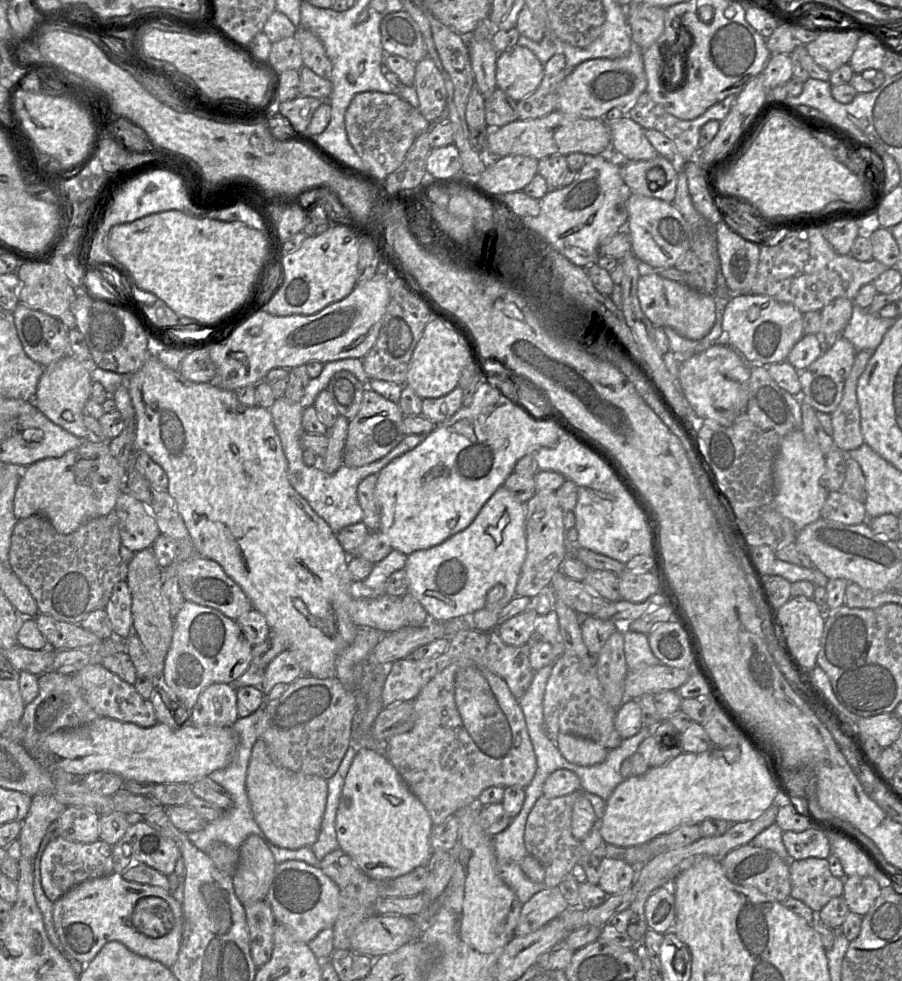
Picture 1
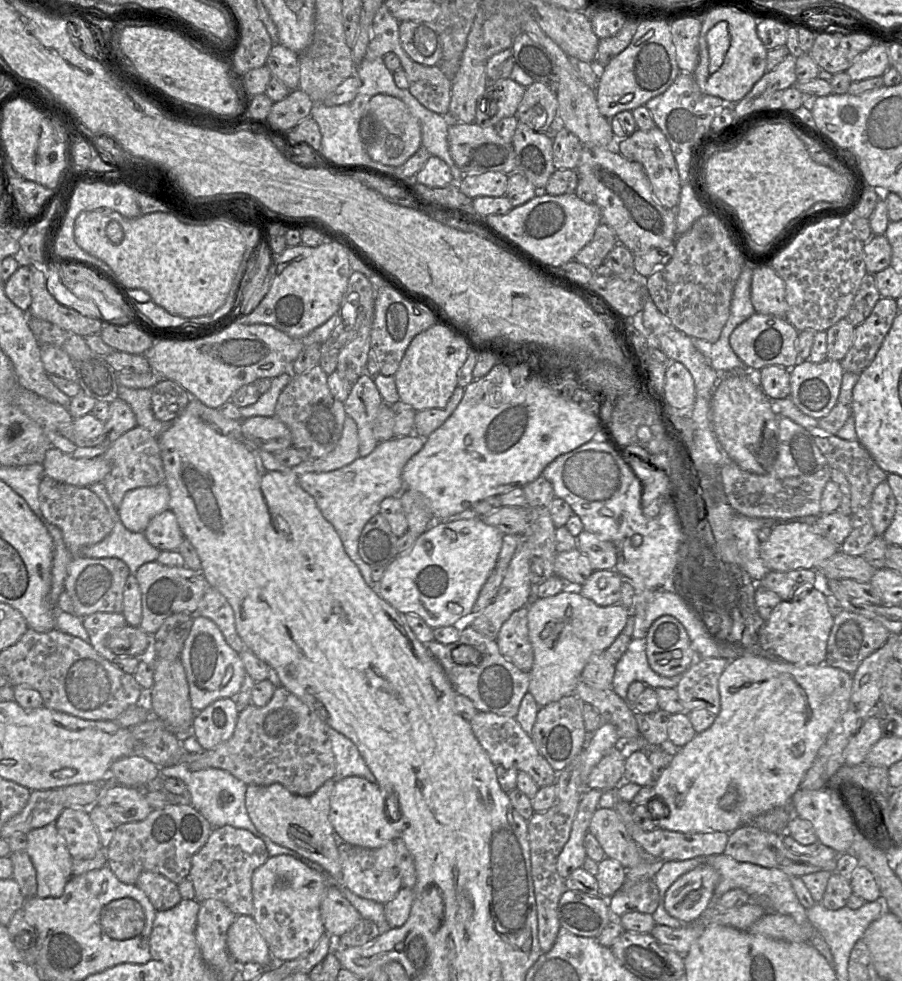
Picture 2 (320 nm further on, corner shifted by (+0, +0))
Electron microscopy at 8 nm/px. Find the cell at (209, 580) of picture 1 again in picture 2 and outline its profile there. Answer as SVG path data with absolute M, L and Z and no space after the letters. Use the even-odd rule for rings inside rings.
M157 561L141 565L134 576L139 583L142 601L142 619L139 627L151 636L173 614L181 612L196 614L202 597L211 587L201 571L192 570L187 566L162 565Z

